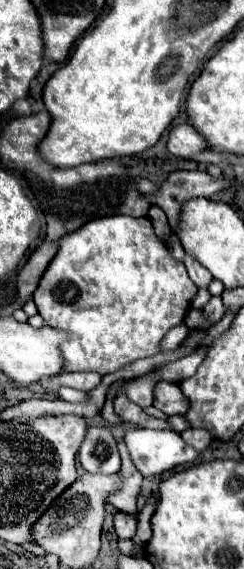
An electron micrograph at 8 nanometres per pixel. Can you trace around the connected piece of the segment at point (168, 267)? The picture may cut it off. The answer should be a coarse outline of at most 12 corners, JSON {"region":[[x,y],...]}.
{"region":[[148,218],[58,240],[34,292],[64,372],[158,354],[198,286]]}

